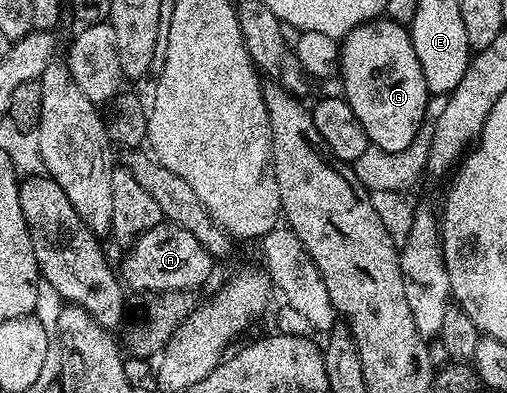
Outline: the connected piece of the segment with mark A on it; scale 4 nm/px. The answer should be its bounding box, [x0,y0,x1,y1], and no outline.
[121,223,213,291]

